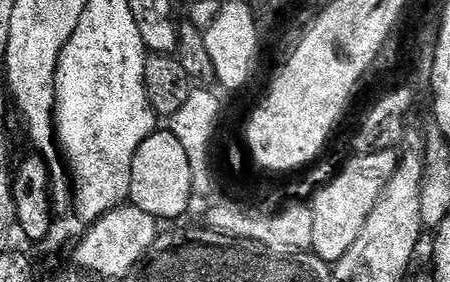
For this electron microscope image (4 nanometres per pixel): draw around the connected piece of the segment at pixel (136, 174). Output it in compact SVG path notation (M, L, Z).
M159 128L149 135L135 152L131 164L131 190L129 199L133 207L151 214L160 221L175 220L188 215L190 200L194 193L194 175L187 150L180 145L172 130Z

